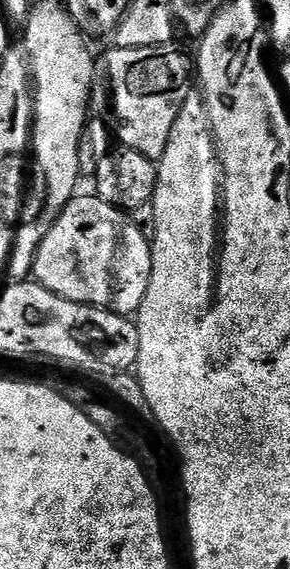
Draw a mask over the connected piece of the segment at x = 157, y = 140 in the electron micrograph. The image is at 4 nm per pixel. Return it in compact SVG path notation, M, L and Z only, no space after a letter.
M177 44L152 46L151 48L109 48L101 59L92 63L93 93L91 106L96 117L109 127L112 137L118 138L121 146L131 148L143 156L159 160L167 148L171 128L187 100L190 90L195 85L195 62L177 47Z

